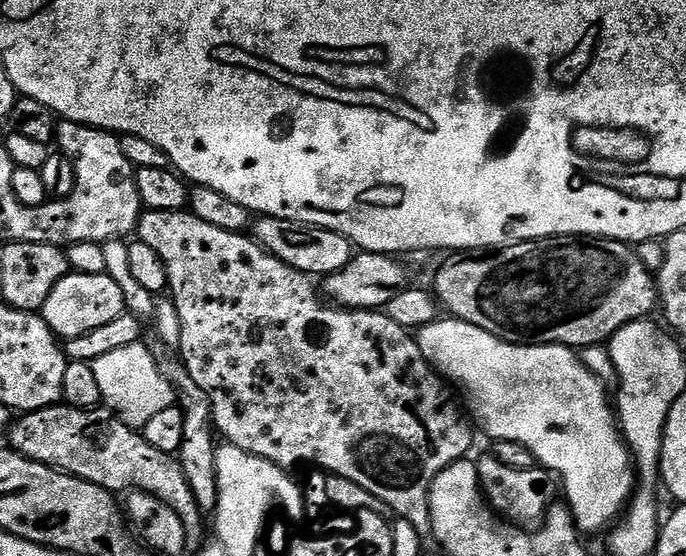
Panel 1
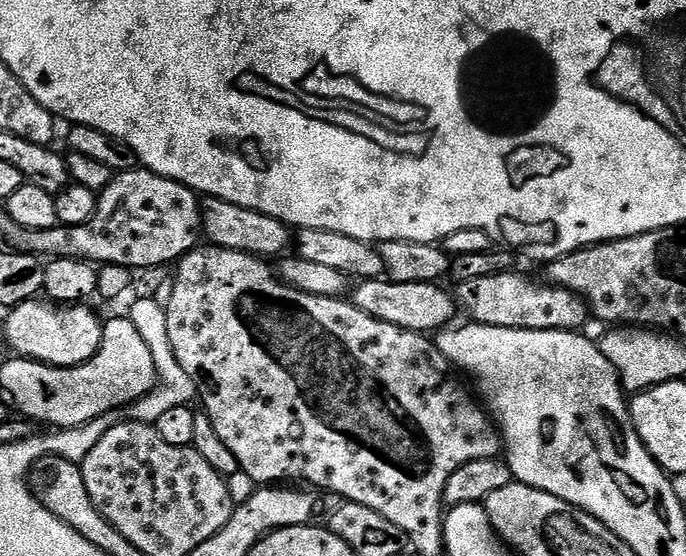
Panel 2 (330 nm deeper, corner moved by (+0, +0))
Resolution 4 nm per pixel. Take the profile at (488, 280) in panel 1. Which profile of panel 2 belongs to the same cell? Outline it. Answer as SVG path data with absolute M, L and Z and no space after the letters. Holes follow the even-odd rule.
M387 278L361 280L351 289L350 303L358 310L362 310L362 314L370 314L370 318L378 318L378 322L390 322L402 330L432 334L437 330L447 329L455 321L452 319L458 316L458 305L453 293L449 289L447 292L440 287L444 286L439 283L419 284L418 282L396 284Z

